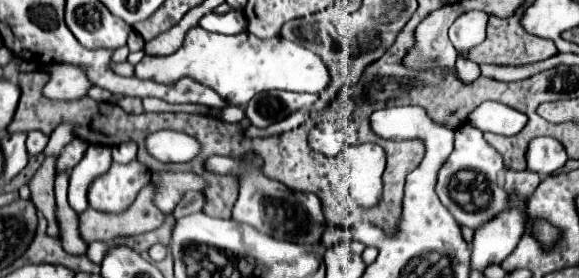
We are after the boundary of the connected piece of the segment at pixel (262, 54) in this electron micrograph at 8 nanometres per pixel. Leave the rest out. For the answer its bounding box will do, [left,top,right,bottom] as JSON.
[135,25,329,107]

